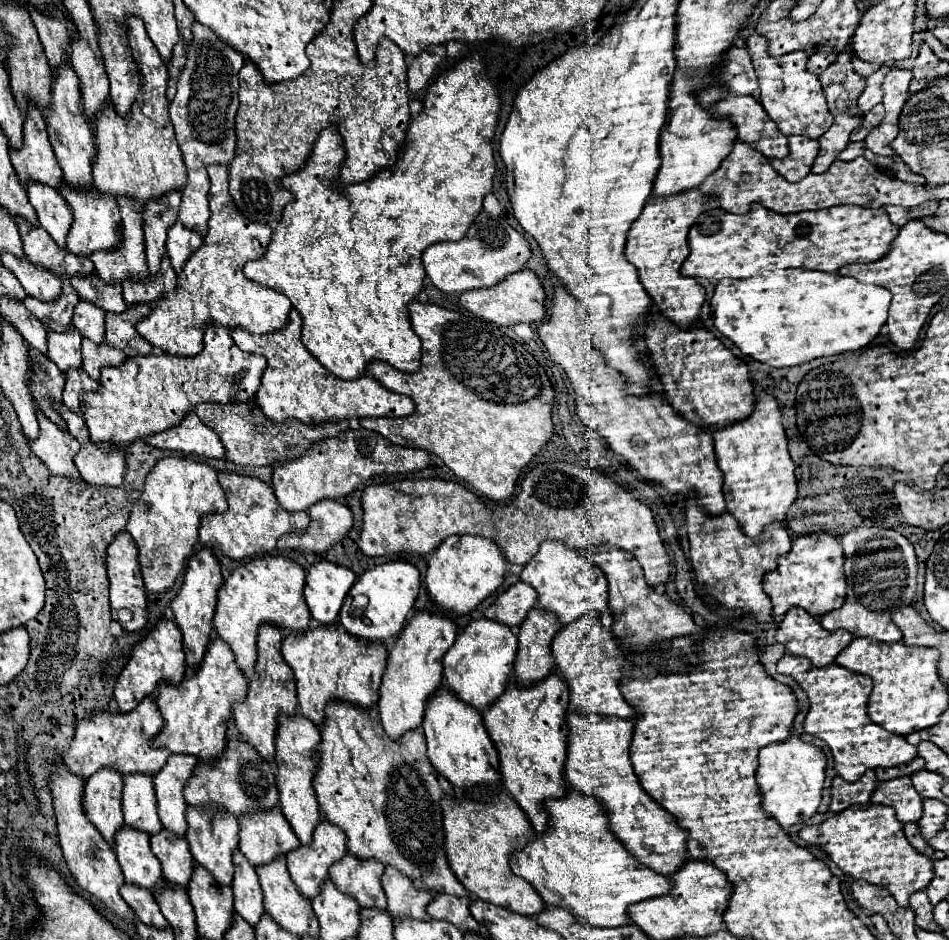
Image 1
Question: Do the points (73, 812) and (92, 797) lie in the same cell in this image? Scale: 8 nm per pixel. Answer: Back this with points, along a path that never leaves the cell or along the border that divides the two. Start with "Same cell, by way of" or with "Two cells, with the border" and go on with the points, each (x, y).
Two cells, with the border (86, 781), (82, 799), (85, 816), (101, 833), (105, 842), (110, 847), (114, 847)

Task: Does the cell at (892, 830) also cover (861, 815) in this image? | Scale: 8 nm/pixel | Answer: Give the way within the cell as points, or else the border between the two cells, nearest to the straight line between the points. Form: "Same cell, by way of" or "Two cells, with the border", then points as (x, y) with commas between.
Same cell, by way of (886, 814)

